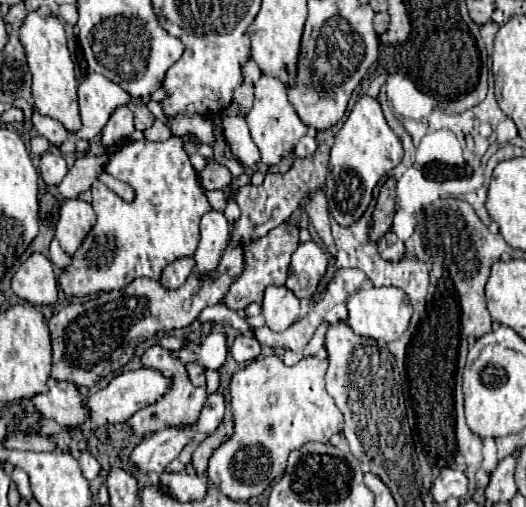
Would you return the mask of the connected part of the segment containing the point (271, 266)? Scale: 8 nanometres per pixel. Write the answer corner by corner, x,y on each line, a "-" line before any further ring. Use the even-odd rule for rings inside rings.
283,223
275,229
271,229
265,237
259,237
259,239
247,243
245,245
245,269
233,281
233,285
229,287
229,293
225,295
225,301
221,301
221,303
227,305
233,311
245,309
253,301
261,303
263,301
263,291
269,285
285,285
287,267
289,267
291,255
297,249
297,245
299,245
299,229
293,223

